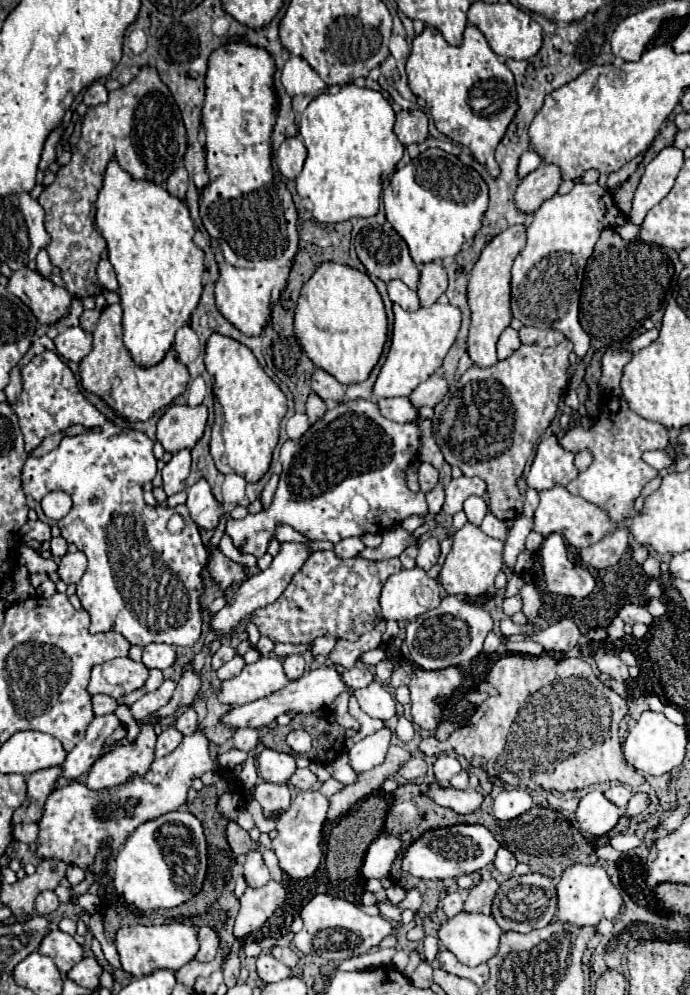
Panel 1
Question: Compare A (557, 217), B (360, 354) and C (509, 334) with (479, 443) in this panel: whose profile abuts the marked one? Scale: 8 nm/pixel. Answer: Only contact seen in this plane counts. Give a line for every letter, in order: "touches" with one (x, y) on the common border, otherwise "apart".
A: touches (572, 342)
B: apart
C: touches (510, 355)

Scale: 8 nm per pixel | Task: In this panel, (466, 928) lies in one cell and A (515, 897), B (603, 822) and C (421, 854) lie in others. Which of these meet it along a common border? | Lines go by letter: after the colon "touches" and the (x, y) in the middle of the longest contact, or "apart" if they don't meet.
A: touches (496, 922)
B: apart
C: apart

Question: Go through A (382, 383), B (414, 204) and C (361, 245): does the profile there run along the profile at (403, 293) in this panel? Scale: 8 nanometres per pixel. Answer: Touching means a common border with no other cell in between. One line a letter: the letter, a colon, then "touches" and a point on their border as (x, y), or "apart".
A: touches (406, 309)
B: apart
C: touches (403, 283)

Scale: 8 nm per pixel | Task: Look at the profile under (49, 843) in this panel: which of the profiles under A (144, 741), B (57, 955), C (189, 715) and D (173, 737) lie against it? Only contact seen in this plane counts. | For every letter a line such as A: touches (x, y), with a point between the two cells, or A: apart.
A: touches (120, 783)
B: apart
C: touches (191, 734)
D: touches (170, 751)

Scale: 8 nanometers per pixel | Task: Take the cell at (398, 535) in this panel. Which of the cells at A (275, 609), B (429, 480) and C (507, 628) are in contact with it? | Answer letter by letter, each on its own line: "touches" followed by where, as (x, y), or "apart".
A: touches (376, 560)
B: apart
C: apart

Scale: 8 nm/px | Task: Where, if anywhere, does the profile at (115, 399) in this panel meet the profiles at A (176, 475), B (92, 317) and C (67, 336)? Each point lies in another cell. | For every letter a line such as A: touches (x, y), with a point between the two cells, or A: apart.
A: apart
B: touches (97, 322)
C: touches (90, 349)

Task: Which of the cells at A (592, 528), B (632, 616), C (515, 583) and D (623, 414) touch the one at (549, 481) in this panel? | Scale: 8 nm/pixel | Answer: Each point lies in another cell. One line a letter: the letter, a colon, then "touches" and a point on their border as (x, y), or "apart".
A: touches (552, 487)
B: apart
C: apart
D: touches (565, 447)

